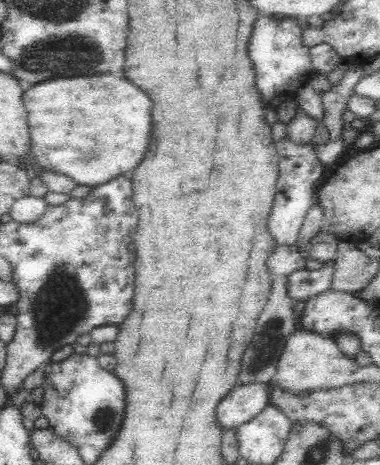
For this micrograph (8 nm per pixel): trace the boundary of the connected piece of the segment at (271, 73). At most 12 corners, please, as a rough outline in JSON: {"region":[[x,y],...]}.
{"region":[[256,16],[246,56],[265,112],[317,71],[293,17]]}

